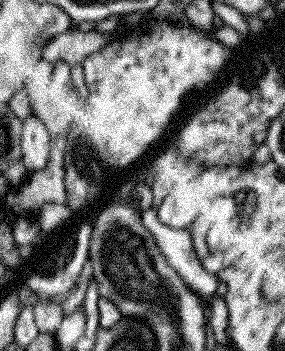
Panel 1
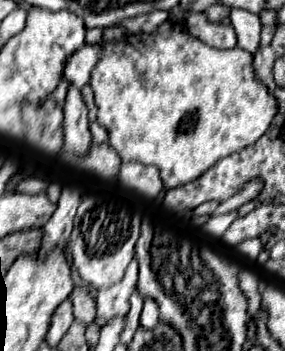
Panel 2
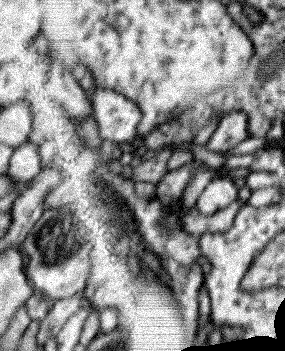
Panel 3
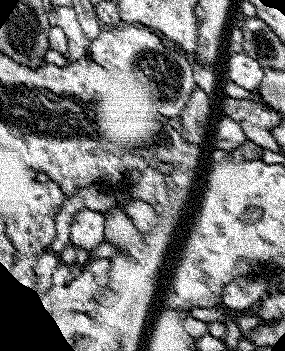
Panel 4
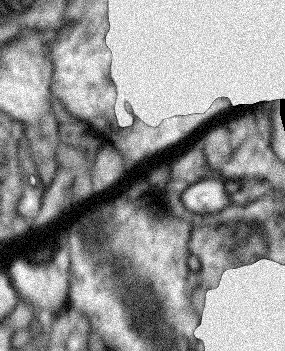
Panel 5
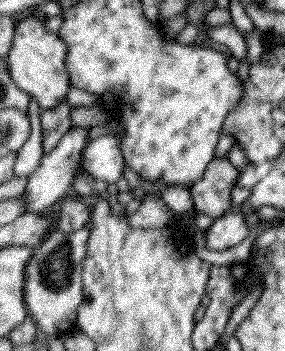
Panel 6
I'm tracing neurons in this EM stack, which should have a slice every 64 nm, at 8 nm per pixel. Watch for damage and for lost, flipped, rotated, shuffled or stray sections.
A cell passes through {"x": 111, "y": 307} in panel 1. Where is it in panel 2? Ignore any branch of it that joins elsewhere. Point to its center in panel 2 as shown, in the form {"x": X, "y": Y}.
{"x": 150, "y": 318}

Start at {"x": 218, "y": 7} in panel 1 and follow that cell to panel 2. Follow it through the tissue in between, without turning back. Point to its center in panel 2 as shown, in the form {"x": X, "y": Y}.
{"x": 247, "y": 26}

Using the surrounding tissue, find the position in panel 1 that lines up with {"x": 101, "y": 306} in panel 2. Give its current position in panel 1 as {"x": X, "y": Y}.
{"x": 59, "y": 320}

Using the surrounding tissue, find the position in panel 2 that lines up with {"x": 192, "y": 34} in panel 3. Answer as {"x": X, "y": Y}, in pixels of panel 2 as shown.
{"x": 216, "y": 92}

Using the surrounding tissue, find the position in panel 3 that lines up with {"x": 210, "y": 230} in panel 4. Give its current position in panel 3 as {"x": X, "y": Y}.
{"x": 150, "y": 41}

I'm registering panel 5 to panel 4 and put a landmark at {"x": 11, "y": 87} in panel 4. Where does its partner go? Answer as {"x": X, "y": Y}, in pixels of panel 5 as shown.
{"x": 148, "y": 346}

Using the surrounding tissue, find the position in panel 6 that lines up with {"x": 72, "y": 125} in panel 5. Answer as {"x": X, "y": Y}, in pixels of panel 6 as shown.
{"x": 79, "y": 99}

